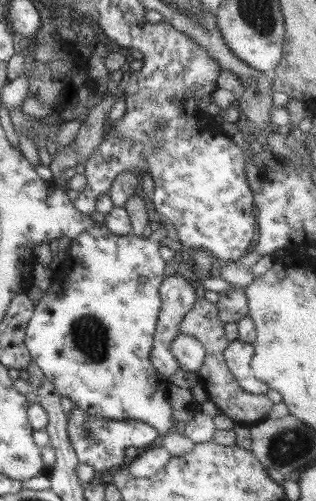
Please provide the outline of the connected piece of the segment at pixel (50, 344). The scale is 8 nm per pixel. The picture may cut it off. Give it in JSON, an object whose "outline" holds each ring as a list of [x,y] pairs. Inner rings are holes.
{"outline":[[[164,224],[146,239],[131,233],[114,235],[104,227],[92,226],[69,238],[64,261],[52,271],[50,285],[34,306],[23,338],[23,345],[34,365],[52,383],[54,391],[60,397],[67,397],[74,407],[98,419],[136,419],[163,436],[178,428],[170,416],[166,393],[168,383],[162,380],[149,361],[153,331],[161,306],[159,287],[165,278],[162,269],[166,267],[166,261],[159,254],[160,239],[164,239],[165,235]],[[140,276],[147,280],[141,283]]]}

